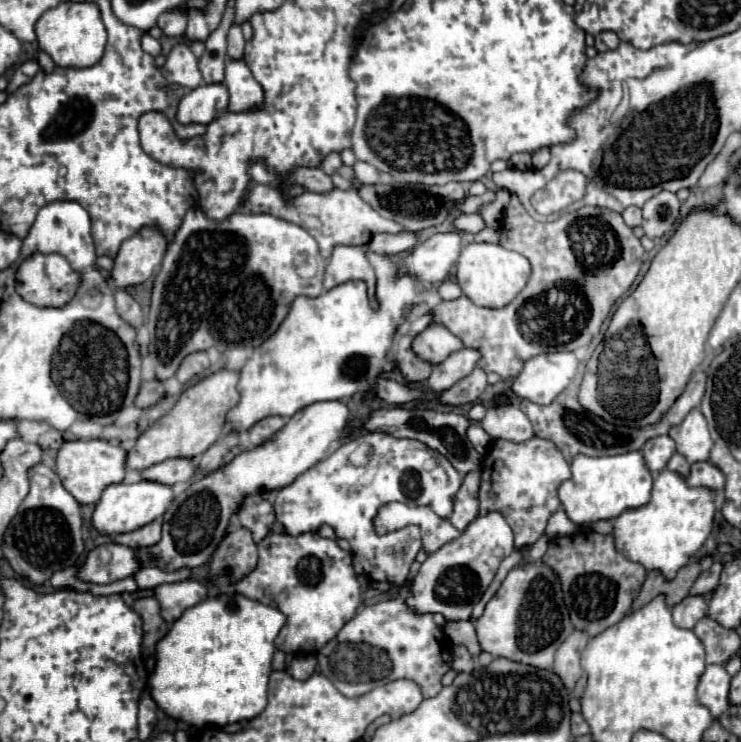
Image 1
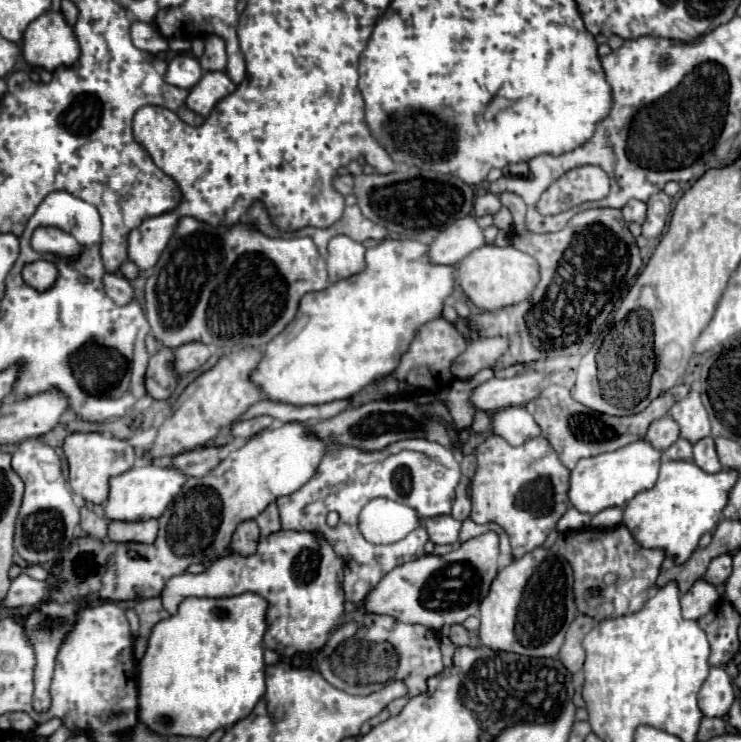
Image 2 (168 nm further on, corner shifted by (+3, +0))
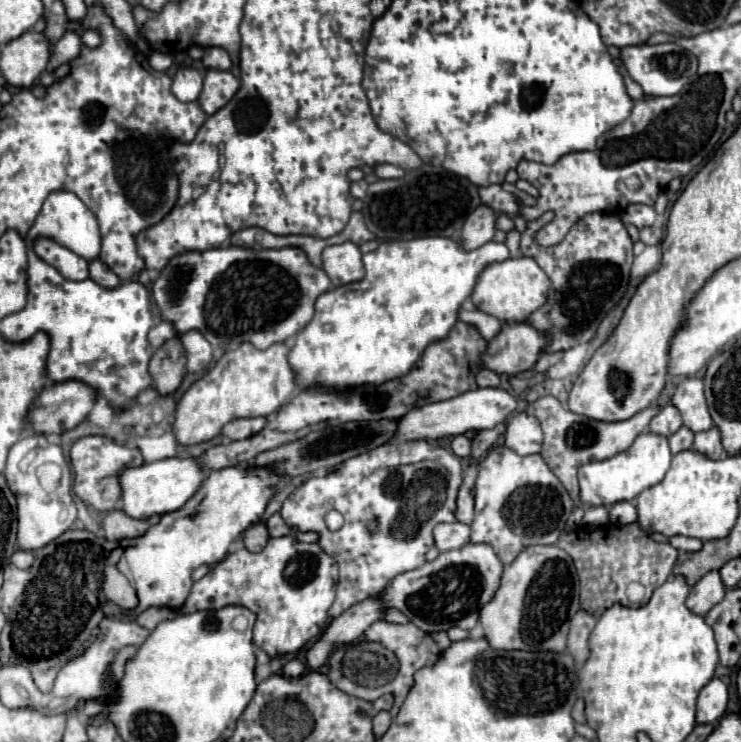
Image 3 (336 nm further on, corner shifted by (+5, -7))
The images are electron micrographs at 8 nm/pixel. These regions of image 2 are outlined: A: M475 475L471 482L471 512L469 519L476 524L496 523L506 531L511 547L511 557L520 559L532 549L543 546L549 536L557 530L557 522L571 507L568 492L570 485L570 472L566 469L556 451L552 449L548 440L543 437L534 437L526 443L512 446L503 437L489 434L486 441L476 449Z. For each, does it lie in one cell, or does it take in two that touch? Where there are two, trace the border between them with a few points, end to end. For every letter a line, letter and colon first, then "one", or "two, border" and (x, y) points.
A: one

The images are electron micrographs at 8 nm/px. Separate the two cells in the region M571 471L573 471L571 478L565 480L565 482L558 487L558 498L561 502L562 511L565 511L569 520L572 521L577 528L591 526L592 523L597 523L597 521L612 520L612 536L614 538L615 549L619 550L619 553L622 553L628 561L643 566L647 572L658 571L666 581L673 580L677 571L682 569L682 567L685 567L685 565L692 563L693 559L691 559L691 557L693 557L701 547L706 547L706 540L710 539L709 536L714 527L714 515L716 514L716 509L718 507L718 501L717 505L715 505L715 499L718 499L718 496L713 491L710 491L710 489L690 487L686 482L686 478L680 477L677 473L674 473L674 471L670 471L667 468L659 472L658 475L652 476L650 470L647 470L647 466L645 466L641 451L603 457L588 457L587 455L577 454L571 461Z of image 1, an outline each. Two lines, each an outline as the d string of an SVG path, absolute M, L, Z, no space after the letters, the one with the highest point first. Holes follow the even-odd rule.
M641 451L603 457L577 454L571 471L571 478L558 487L558 498L562 511L577 528L613 520L625 511L647 505L651 498L654 476L647 470Z
M665 468L654 476L651 498L647 505L625 511L612 520L615 549L619 550L619 553L622 553L628 561L643 566L647 572L658 571L666 581L673 580L677 571L692 563L691 557L701 547L706 547L706 540L710 539L709 536L714 527L714 515L718 507L718 501L715 505L715 499L718 499L718 496L710 489L690 487L686 478Z

